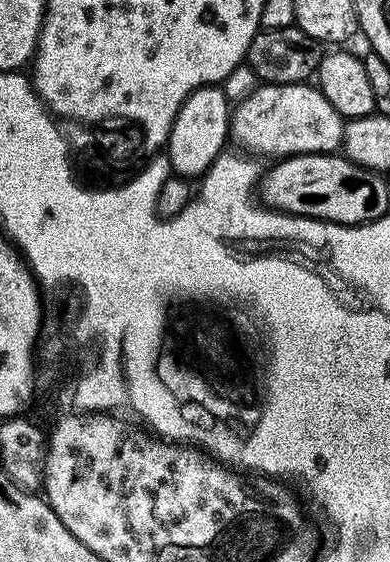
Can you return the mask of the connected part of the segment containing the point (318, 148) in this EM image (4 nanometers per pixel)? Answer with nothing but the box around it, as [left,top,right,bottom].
[229,82,346,160]

